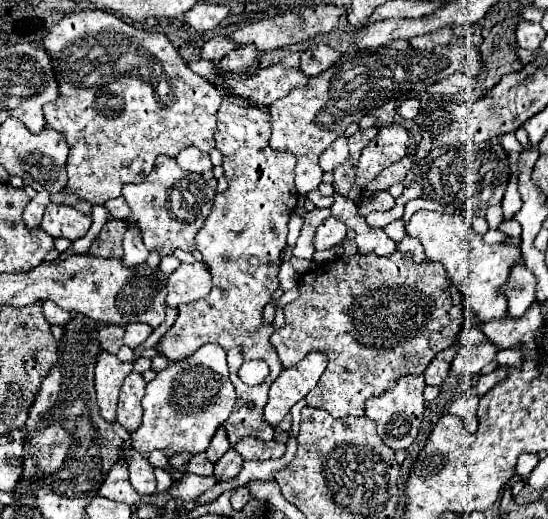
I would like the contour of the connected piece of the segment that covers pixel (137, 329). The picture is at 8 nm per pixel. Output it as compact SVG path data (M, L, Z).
M128 324L122 342L130 348L138 348L150 334L152 334L152 328L148 324Z

